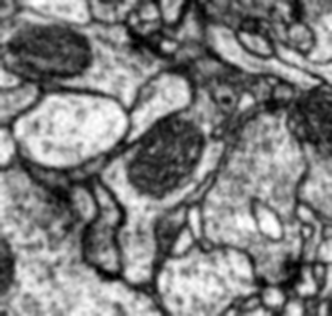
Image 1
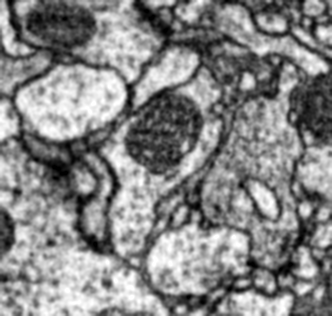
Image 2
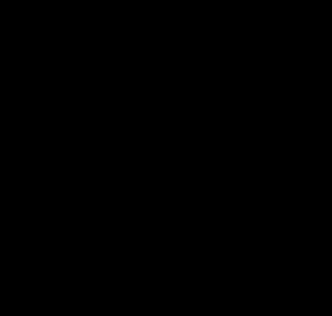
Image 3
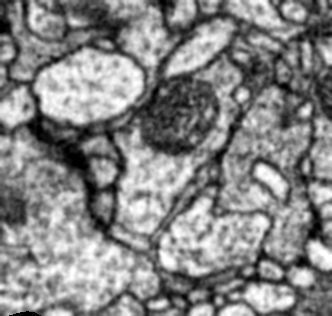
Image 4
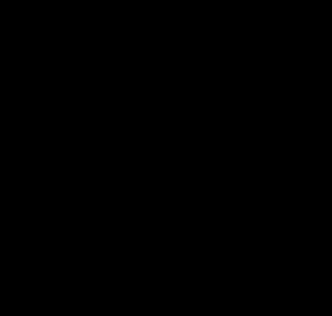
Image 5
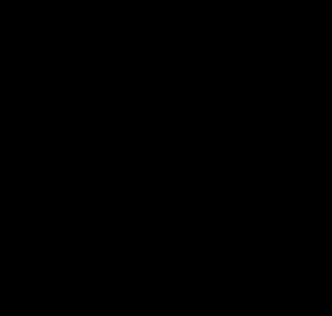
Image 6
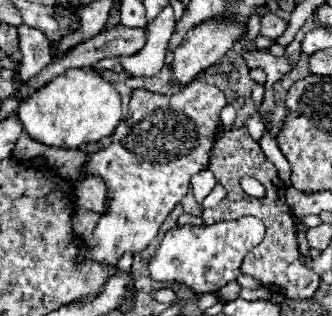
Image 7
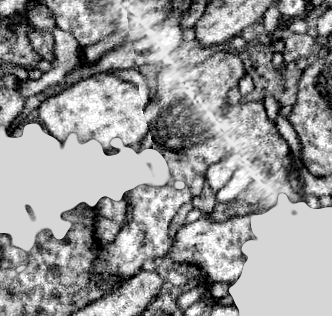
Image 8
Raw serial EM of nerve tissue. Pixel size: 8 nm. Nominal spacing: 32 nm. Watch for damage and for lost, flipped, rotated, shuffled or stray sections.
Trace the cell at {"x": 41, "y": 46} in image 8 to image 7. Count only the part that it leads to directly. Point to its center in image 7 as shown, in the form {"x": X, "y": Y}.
{"x": 7, "y": 36}

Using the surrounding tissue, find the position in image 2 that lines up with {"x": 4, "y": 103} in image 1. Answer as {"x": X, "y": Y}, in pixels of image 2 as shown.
{"x": 10, "y": 71}

